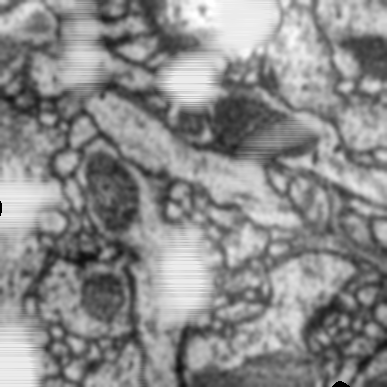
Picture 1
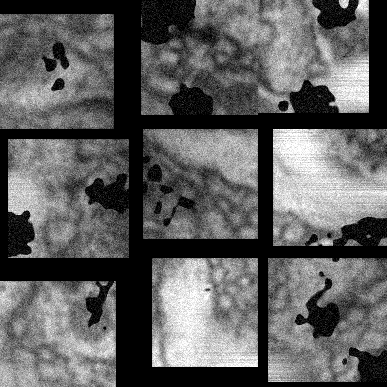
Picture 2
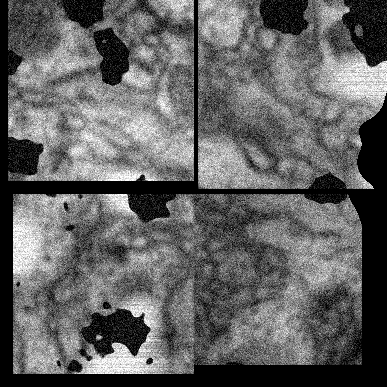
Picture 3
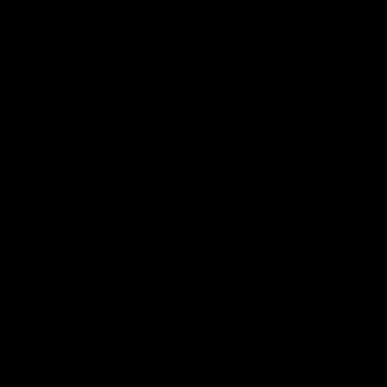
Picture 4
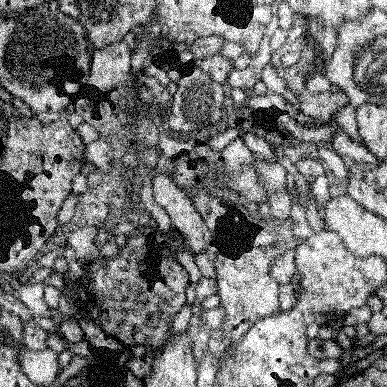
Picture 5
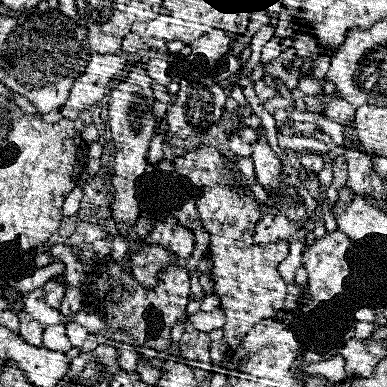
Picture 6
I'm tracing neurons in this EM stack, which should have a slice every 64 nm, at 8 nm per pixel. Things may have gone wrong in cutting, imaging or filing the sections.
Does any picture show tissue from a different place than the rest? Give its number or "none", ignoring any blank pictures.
none

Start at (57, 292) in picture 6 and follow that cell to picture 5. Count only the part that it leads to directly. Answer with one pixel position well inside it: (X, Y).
(52, 295)

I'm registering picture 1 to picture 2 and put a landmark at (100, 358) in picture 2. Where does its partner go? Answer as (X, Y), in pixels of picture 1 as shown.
(113, 336)

